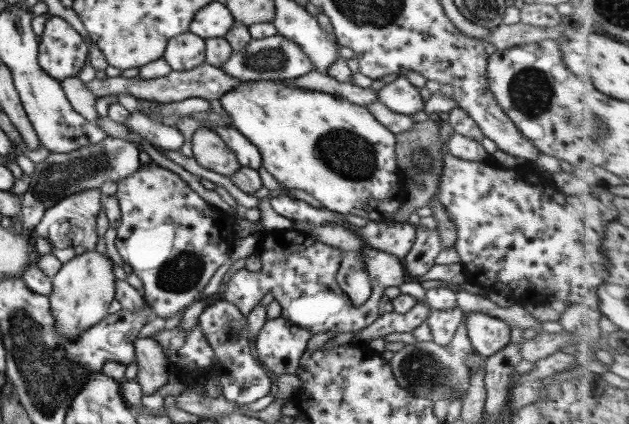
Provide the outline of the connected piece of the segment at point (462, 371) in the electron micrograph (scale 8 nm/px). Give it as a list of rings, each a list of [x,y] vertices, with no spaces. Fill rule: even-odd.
[[[466,317],[458,325],[452,342],[447,346],[436,345],[433,341],[416,341],[413,344],[404,344],[400,352],[396,352],[389,361],[392,372],[398,385],[419,397],[426,397],[434,402],[436,400],[464,400],[468,387],[470,387],[471,367],[468,367],[465,358],[469,357],[473,347],[468,338]]]

